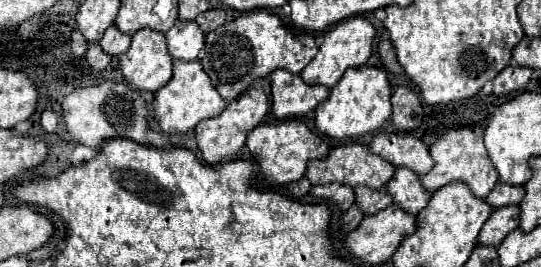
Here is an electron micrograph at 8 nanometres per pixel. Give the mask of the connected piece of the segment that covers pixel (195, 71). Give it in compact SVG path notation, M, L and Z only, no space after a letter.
M175 60L173 62L173 78L169 80L167 86L155 92L153 100L153 110L155 110L155 120L159 122L163 132L187 132L197 126L197 122L205 118L215 118L221 114L221 110L227 106L227 102L219 96L219 92L213 88L211 80L201 68L201 62L183 62Z

